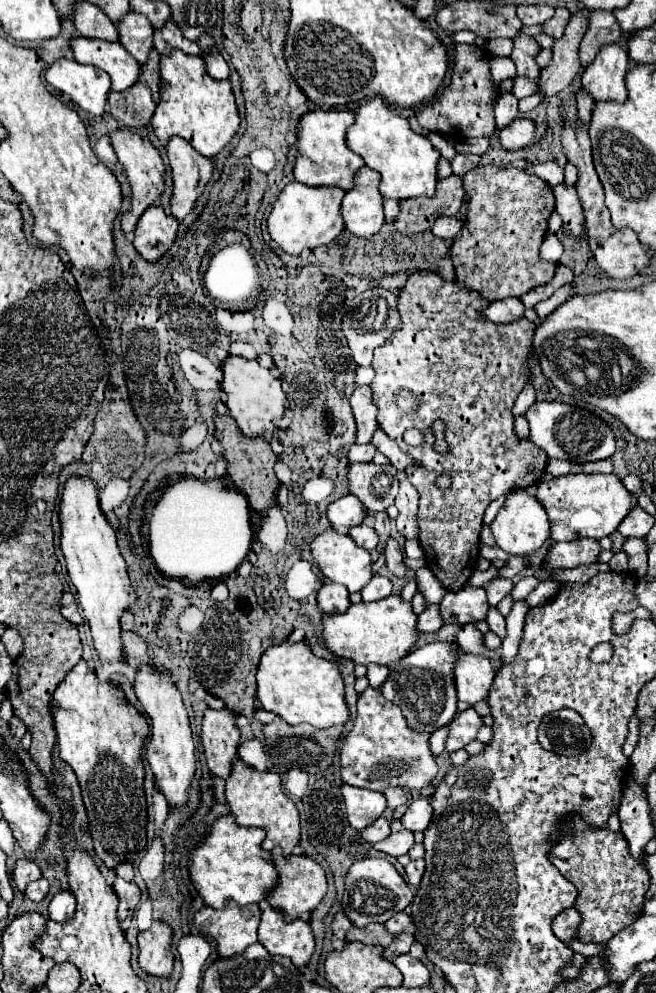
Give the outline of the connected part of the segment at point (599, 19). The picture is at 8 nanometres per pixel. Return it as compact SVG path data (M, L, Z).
M591 12L587 32L585 32L581 48L579 48L581 64L587 66L589 62L593 62L593 58L601 46L617 44L617 42L623 42L623 38L621 38L621 28L619 28L615 16L611 12Z

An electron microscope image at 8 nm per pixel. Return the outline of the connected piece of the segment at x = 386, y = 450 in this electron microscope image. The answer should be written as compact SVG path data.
M377 430L371 442L377 446L377 450L379 450L381 454L385 454L385 456L391 460L391 464L393 464L397 470L405 470L405 468L413 462L413 458L409 458L409 454L405 454L393 440L389 440L383 430Z

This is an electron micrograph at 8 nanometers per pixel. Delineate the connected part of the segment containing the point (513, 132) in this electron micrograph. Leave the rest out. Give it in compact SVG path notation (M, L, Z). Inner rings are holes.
M517 118L515 122L511 122L507 128L503 128L499 132L499 140L503 144L503 148L507 150L521 150L527 144L533 142L535 136L535 122L531 118Z

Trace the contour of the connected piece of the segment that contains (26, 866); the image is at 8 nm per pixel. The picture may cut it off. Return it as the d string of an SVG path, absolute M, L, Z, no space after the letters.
M27 858L17 860L15 870L13 870L13 880L15 880L19 892L25 892L25 886L37 878L41 878L41 870L37 868L37 864L33 860L27 860Z

